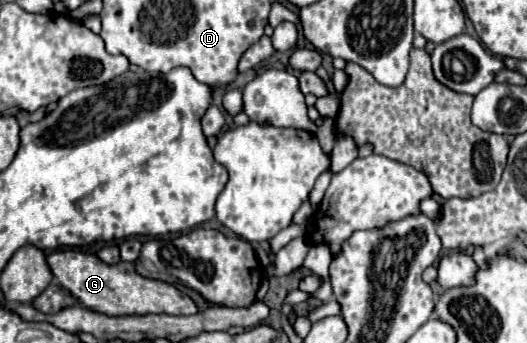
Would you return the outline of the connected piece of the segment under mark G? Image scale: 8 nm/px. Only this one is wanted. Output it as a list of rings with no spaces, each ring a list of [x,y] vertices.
[[[54,250],[48,254],[48,264],[54,278],[60,282],[64,290],[80,300],[80,304],[104,312],[108,316],[124,316],[124,314],[146,314],[146,312],[164,312],[164,314],[196,314],[196,302],[178,290],[172,284],[162,280],[150,280],[136,274],[130,262],[118,262],[116,266],[108,266],[100,262],[94,254],[84,254],[80,250]]]

